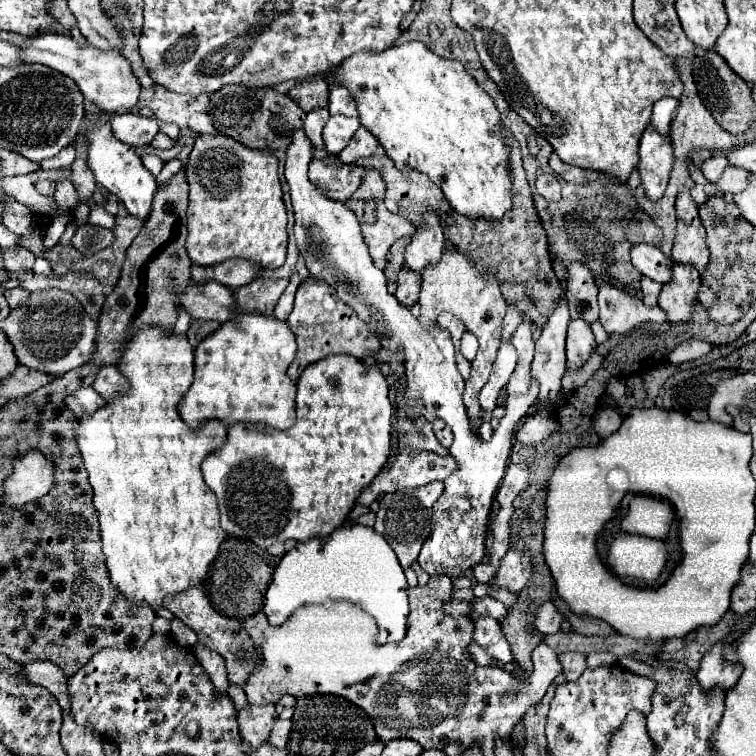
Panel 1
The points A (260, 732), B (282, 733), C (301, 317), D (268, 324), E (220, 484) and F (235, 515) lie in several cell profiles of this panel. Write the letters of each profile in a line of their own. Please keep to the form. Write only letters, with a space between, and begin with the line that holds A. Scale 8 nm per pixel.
A
B
C
D
E F

